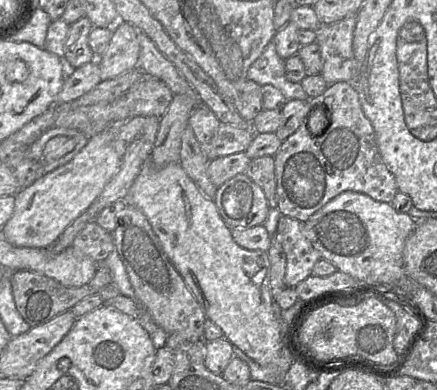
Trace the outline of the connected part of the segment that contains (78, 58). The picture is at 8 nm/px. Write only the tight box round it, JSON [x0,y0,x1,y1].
[65,17,96,68]

